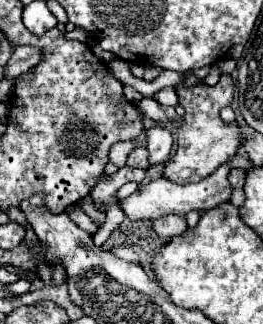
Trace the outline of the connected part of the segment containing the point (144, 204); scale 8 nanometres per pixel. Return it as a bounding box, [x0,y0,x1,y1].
[119,164,233,220]

